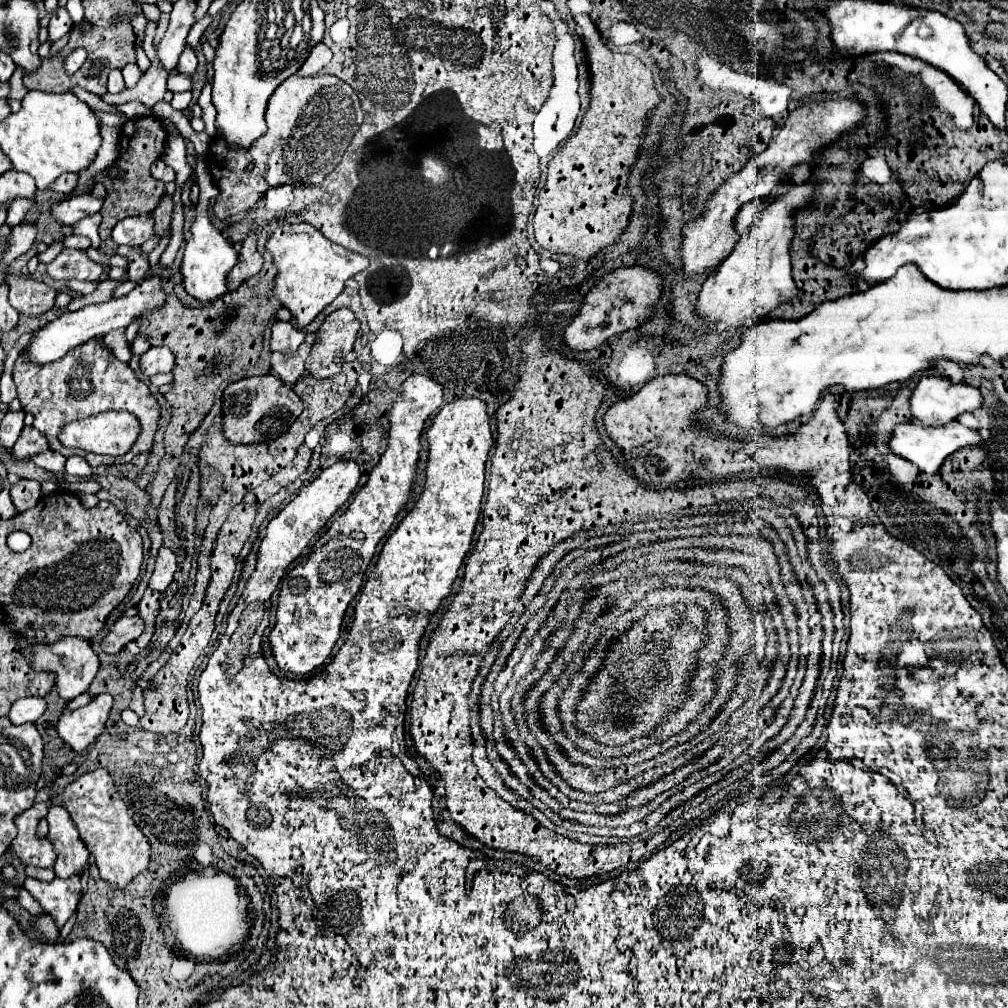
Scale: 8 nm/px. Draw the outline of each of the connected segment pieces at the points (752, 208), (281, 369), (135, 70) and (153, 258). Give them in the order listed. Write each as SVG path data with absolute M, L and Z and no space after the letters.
M812 181L802 185L780 187L780 197L776 201L752 201L740 209L734 217L734 231L738 233L738 241L732 253L720 263L720 269L712 277L708 277L702 285L696 313L702 321L706 335L720 333L724 329L728 333L744 331L746 321L760 321L770 311L776 311L782 303L792 303L798 295L798 287L792 281L792 265L790 265L790 241L794 237L794 211L806 207L812 195Z
M308 333L306 335L306 341L298 347L296 353L292 355L284 355L284 353L272 353L272 367L270 367L270 373L280 377L286 385L294 385L296 379L304 373L304 361L312 349L312 343L316 341L314 339L316 335L314 333Z
M132 63L132 65L126 65L122 69L122 75L126 79L126 87L134 87L138 83L138 79L142 77L142 71L140 71L140 67L136 63Z
M165 237L161 239L159 244L155 247L155 249L148 254L148 260L150 266L149 273L151 272L151 268L158 263L159 258L161 257L162 253L165 251L165 249L169 244L169 241L170 237Z

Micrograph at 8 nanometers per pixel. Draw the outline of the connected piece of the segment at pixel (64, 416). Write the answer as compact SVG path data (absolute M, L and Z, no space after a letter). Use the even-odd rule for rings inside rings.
M100 339L78 345L78 349L72 349L72 353L68 353L68 357L64 357L62 361L56 361L52 365L42 365L40 369L32 369L30 365L24 365L24 361L16 361L14 383L18 387L18 399L22 401L22 409L26 413L34 415L34 427L46 435L50 449L54 449L58 453L62 453L62 451L70 453L64 457L82 453L80 457L88 459L88 463L92 467L122 465L122 463L132 461L134 455L150 451L150 447L152 447L152 439L154 439L154 433L156 433L158 421L160 421L160 405L158 405L156 397L150 393L148 385L144 381L140 381L136 377L136 373L130 369L130 365L116 361L116 357L112 357L112 353L108 353L108 349L104 349L104 345L100 345ZM110 409L130 411L130 413L138 415L138 419L142 423L142 431L140 431L138 443L132 447L132 455L104 457L104 455L88 453L82 449L68 449L66 445L60 445L58 433L64 425L90 417L90 415L96 415L96 413L102 413L102 411L110 411Z

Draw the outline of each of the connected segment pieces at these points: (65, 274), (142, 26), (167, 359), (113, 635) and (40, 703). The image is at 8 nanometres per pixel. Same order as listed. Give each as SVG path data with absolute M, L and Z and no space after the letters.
M62 249L62 253L48 265L48 275L54 279L80 279L80 281L98 281L102 265L88 259L86 251Z
M143 13L136 14L132 17L133 31L136 35L136 45L140 47L142 47L144 41L146 25L147 19Z
M150 347L146 353L140 355L140 367L148 377L152 377L154 373L170 371L172 365L174 357L168 347Z
M120 617L108 635L102 641L102 651L106 653L120 653L126 643L138 639L144 631L144 623L140 617Z
M24 697L20 701L16 701L8 713L8 719L14 725L24 725L30 721L36 721L42 713L46 711L46 701L44 699L36 699L36 697Z

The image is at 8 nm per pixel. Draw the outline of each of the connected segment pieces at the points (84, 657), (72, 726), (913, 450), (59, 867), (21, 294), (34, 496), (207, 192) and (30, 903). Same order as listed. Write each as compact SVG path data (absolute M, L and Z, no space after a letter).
M20 633L20 651L24 655L24 659L32 665L34 671L46 671L46 673L54 673L56 675L56 689L58 695L64 697L64 701L70 701L74 697L78 697L80 693L84 693L88 689L88 685L92 683L96 671L98 671L98 657L92 651L90 643L80 639L80 637L62 637L54 643L28 643L28 639L24 639L24 635Z
M96 695L86 707L62 713L56 725L60 739L64 739L76 753L84 751L104 731L110 707L112 707L110 695Z
M952 421L948 425L940 425L940 427L922 427L922 425L916 425L916 423L902 423L892 431L890 441L888 441L888 449L894 455L904 457L906 461L918 465L922 473L938 473L942 461L950 453L954 453L954 451L958 451L960 447L966 447L966 445L982 445L982 437L978 435L978 431L968 429L968 427L964 427L956 421Z
M52 805L48 811L48 825L50 825L50 843L56 851L54 873L60 879L70 877L72 873L82 873L84 865L88 863L88 849L76 831L74 821L70 819L68 811L62 805Z
M4 273L4 283L10 289L10 305L24 315L40 315L54 307L56 291L32 277Z
M20 479L18 483L12 485L10 497L12 497L12 501L14 501L14 505L16 505L18 511L30 509L42 497L42 493L40 493L40 481Z
M205 156L198 159L195 176L200 189L199 200L196 205L196 221L190 227L192 237L184 241L184 255L182 255L182 261L180 261L180 273L184 277L184 289L192 297L196 297L200 301L212 301L214 297L226 293L226 273L236 265L238 253L234 251L232 243L228 239L224 239L222 233L208 219L209 200L217 197L219 190L212 180Z
M23 884L16 887L18 896L17 900L21 906L26 909L31 915L40 915L40 905L36 905L36 900L28 893Z

